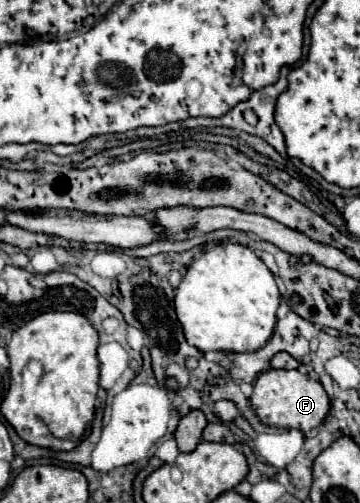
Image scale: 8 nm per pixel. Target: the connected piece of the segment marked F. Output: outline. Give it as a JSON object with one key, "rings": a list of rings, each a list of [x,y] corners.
{"rings":[[[267,370],[259,374],[259,378],[253,384],[253,394],[249,400],[257,418],[265,426],[297,428],[301,432],[317,428],[331,408],[329,396],[323,390],[323,386],[317,380],[301,374],[299,370]]]}

